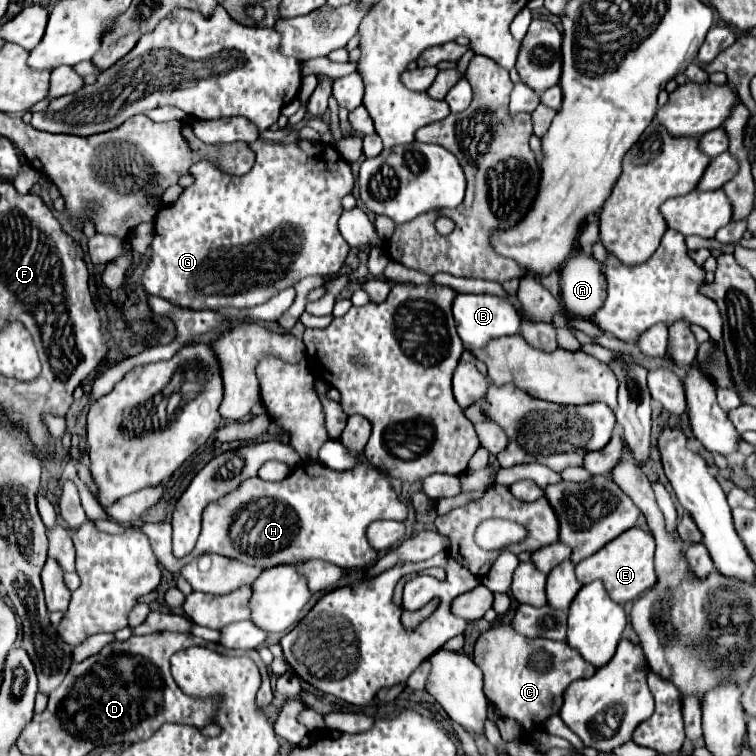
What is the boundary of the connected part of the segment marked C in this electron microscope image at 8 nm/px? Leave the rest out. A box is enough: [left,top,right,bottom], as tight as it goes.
[474,624,596,734]

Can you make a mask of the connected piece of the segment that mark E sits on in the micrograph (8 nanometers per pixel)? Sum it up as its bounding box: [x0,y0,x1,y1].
[576,528,656,604]

